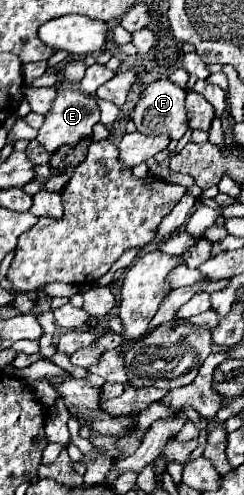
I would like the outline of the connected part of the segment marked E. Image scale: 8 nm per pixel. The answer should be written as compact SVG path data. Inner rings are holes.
M64 89L58 91L36 139L48 153L54 153L58 147L76 145L82 137L90 135L98 121L100 109L94 95Z

